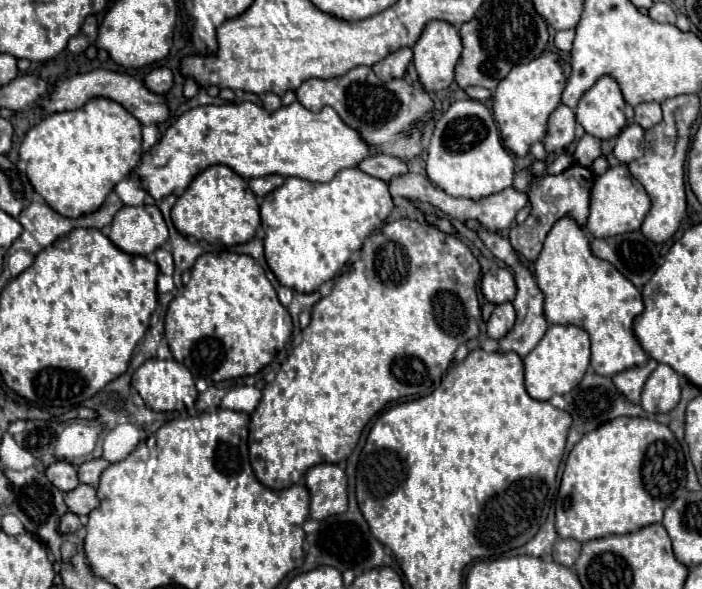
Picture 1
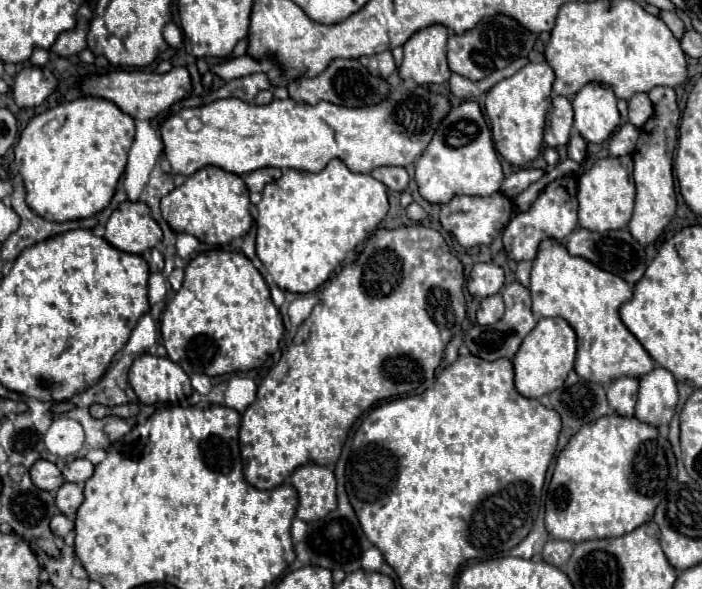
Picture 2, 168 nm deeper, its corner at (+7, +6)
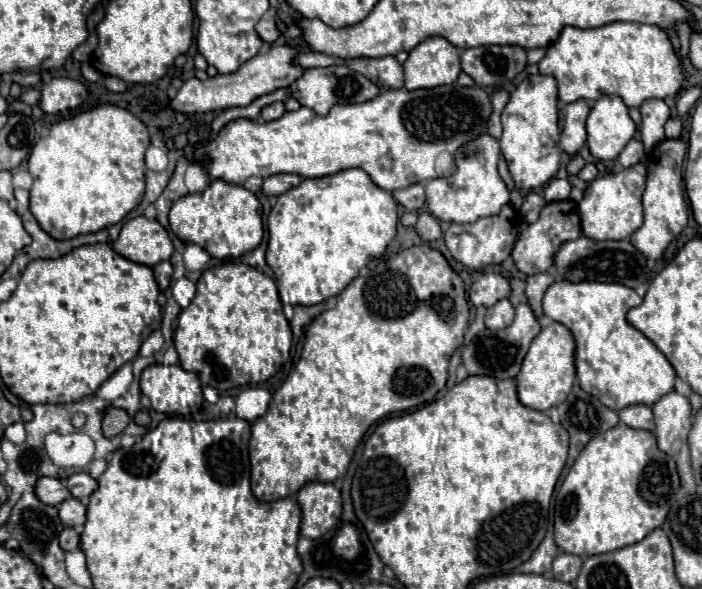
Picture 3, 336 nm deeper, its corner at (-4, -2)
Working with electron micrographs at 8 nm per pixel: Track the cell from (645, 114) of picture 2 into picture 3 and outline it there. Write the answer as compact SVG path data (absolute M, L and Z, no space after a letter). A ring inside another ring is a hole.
M652 98L652 100L642 102L640 112L642 112L642 130L640 130L642 144L644 144L646 154L650 154L652 148L666 138L664 136L664 124L670 118L670 108L664 100Z

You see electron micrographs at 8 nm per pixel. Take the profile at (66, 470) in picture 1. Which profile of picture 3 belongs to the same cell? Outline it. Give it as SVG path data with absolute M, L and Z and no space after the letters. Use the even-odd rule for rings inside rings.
M44 476L44 478L40 478L40 480L36 482L34 490L36 490L38 500L44 502L44 504L50 504L50 506L58 506L60 502L64 502L64 500L70 496L68 488L66 488L64 482L58 480L58 478L46 478L46 476Z

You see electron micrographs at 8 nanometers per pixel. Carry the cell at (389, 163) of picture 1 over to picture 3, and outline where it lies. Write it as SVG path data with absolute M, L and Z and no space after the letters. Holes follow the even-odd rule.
M412 184L404 190L396 190L394 198L398 200L398 204L402 204L406 210L420 210L426 204L426 194L424 194L424 186L422 184Z

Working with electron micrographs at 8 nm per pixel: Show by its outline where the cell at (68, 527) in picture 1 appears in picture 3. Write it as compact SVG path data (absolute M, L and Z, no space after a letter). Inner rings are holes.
M64 528L60 532L60 548L64 552L72 552L72 550L78 550L80 548L80 536L76 534L74 528Z

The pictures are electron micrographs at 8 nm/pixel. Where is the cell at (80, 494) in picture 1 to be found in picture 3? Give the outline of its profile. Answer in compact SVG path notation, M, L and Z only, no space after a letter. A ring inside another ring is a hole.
M68 498L58 506L58 516L64 526L78 528L86 522L86 506L76 498Z

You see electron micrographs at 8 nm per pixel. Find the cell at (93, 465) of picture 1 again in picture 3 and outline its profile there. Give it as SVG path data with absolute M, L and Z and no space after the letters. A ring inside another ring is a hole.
M76 472L72 474L68 480L66 480L66 486L68 486L68 492L72 498L78 498L78 500L86 500L94 490L96 490L96 480L86 474L86 472Z

